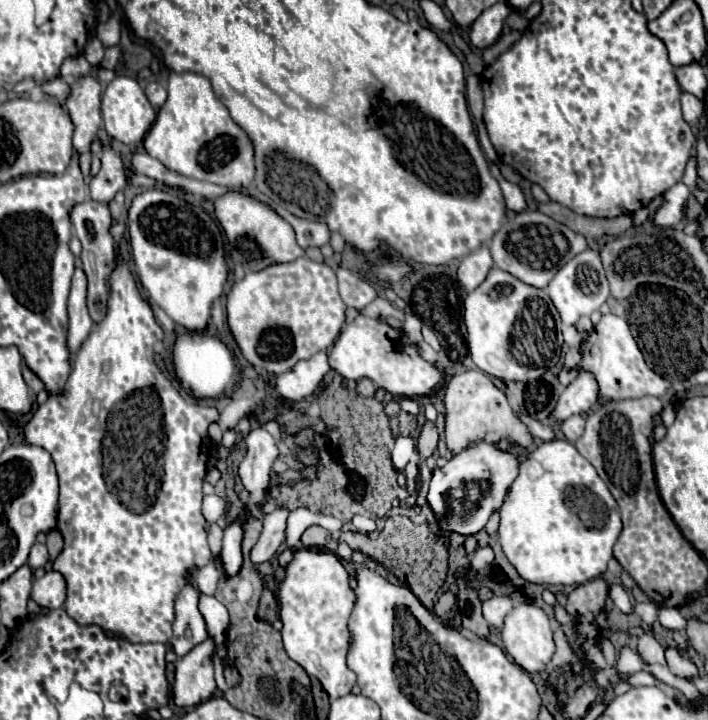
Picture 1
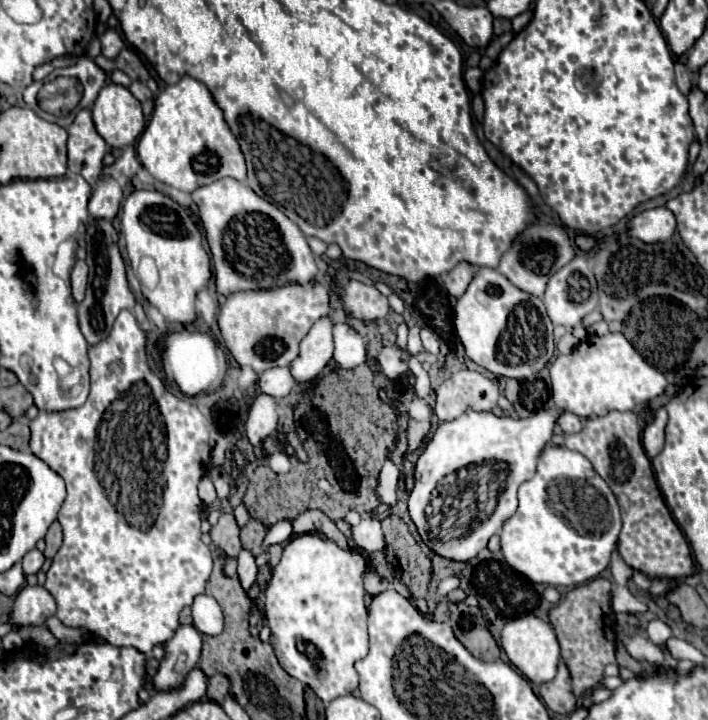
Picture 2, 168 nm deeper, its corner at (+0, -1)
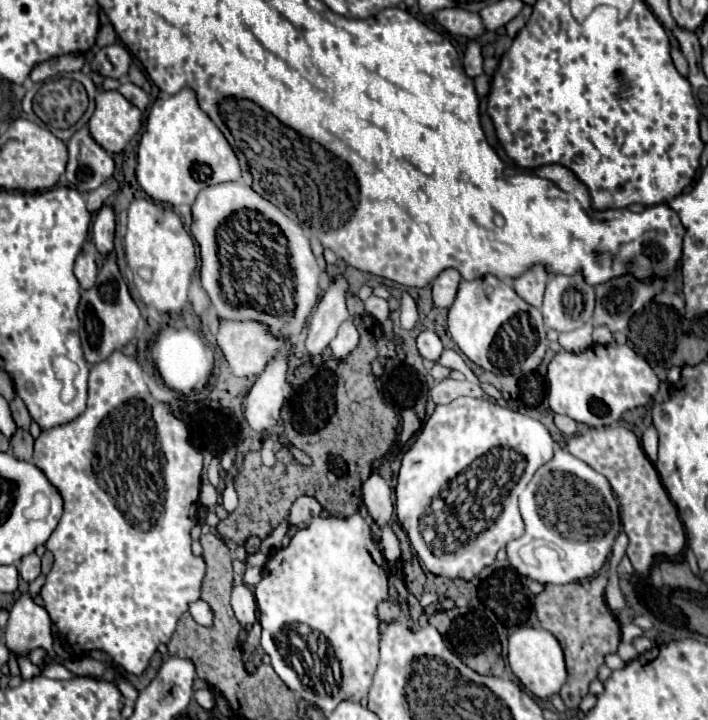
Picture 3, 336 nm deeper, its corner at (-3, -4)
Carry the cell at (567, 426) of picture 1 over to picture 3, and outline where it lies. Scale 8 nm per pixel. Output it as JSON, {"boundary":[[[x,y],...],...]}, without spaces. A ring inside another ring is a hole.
{"boundary":[[[556,414],[556,416],[554,416],[554,424],[556,424],[556,428],[558,428],[562,434],[568,434],[568,436],[574,436],[574,434],[578,432],[578,424],[576,424],[570,416]]]}

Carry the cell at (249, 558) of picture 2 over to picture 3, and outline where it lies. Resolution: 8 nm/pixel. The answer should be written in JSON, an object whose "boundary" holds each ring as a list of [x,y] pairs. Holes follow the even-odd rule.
{"boundary":[[[234,586],[232,590],[232,610],[236,620],[240,622],[242,630],[250,632],[252,624],[256,622],[256,602],[248,586]]]}

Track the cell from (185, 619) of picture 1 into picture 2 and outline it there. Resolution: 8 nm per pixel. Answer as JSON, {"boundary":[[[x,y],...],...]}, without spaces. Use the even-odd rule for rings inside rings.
{"boundary":[[[179,625],[175,635],[165,643],[165,657],[157,675],[153,677],[153,685],[157,691],[175,689],[181,685],[185,675],[199,665],[201,655],[201,633],[195,625]]]}

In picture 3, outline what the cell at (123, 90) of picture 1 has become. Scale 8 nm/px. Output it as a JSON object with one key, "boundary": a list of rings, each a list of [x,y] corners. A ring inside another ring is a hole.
{"boundary":[[[98,92],[96,94],[96,110],[88,122],[90,136],[112,154],[124,150],[124,146],[132,140],[132,136],[142,126],[142,112],[128,104],[120,92]]]}

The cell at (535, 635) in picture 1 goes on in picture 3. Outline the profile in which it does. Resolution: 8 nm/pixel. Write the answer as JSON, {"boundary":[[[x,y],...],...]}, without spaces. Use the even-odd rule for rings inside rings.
{"boundary":[[[518,628],[510,636],[508,646],[508,664],[512,672],[518,676],[518,680],[524,684],[528,692],[538,696],[540,700],[550,700],[554,694],[560,692],[562,684],[566,682],[566,666],[564,666],[564,654],[558,644],[558,640],[548,630],[536,630],[536,628]]]}

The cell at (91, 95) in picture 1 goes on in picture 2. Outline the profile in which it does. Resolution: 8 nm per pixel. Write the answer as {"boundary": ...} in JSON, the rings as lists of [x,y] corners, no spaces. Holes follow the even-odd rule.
{"boundary":[[[85,107],[75,115],[75,121],[69,125],[69,169],[73,173],[79,173],[89,181],[89,185],[97,183],[97,177],[103,171],[103,155],[107,149],[107,143],[97,133],[91,109]]]}

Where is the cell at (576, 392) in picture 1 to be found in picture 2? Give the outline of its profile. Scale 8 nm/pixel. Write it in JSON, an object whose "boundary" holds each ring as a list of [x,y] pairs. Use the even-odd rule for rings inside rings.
{"boundary":[[[551,407],[527,419],[497,417],[493,413],[463,413],[455,421],[439,423],[415,465],[415,487],[409,495],[409,515],[423,543],[435,553],[469,561],[503,521],[517,509],[517,487],[533,477],[537,457],[549,443],[563,409]],[[427,519],[427,527],[425,527]]]}

